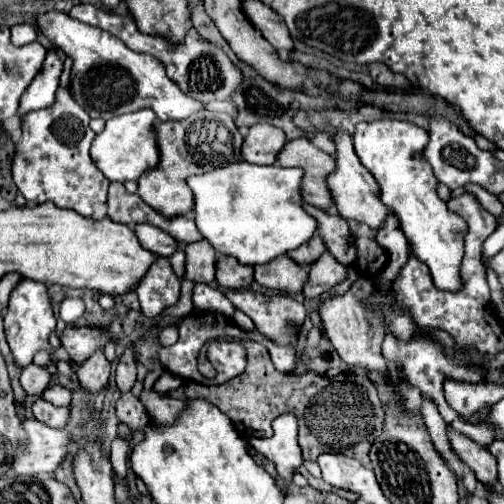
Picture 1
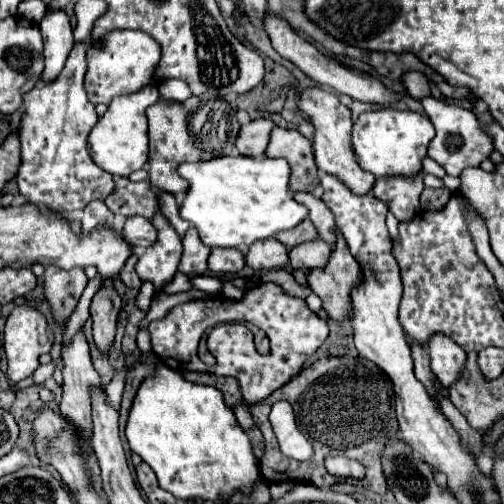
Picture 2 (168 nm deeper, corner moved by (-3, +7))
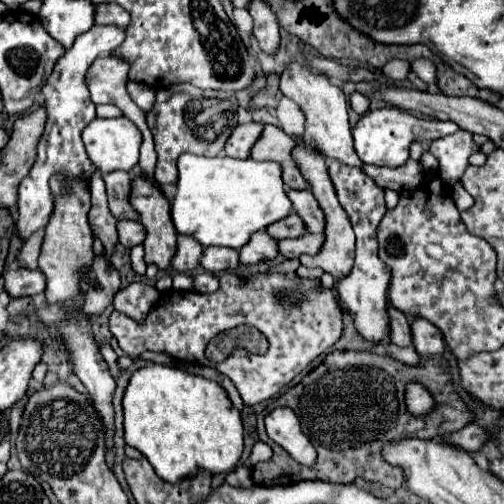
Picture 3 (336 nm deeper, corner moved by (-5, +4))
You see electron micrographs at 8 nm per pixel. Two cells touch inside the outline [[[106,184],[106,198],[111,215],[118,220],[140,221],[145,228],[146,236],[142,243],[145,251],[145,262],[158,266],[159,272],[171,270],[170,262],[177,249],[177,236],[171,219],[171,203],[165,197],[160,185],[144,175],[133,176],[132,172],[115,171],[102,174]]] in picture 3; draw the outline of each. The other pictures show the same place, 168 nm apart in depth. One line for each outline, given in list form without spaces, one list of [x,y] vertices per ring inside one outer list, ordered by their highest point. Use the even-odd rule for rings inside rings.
[[[115,171],[102,174],[111,215],[118,220],[140,221],[139,213],[129,204],[132,172]]]
[[[144,175],[132,177],[132,188],[129,196],[129,204],[139,213],[140,223],[145,228],[146,236],[142,243],[145,251],[145,262],[148,264],[155,264],[158,266],[159,272],[171,270],[170,262],[175,256],[177,249],[177,236],[175,227],[171,219],[171,203],[165,197],[160,185]]]

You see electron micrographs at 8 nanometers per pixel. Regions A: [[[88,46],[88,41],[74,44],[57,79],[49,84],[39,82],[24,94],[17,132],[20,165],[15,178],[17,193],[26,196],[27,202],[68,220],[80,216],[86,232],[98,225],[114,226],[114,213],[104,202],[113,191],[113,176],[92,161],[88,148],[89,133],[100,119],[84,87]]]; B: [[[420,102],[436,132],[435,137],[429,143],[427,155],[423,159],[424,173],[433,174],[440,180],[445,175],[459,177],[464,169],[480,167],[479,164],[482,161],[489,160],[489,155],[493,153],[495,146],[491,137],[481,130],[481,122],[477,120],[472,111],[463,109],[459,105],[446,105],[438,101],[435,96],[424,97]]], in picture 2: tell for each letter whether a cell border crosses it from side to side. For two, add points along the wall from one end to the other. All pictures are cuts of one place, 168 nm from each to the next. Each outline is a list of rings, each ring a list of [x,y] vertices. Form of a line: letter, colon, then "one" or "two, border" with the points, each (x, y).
A: two, border (103, 200), (92, 200), (80, 215)
B: two, border (426, 155), (430, 156), (447, 174)

